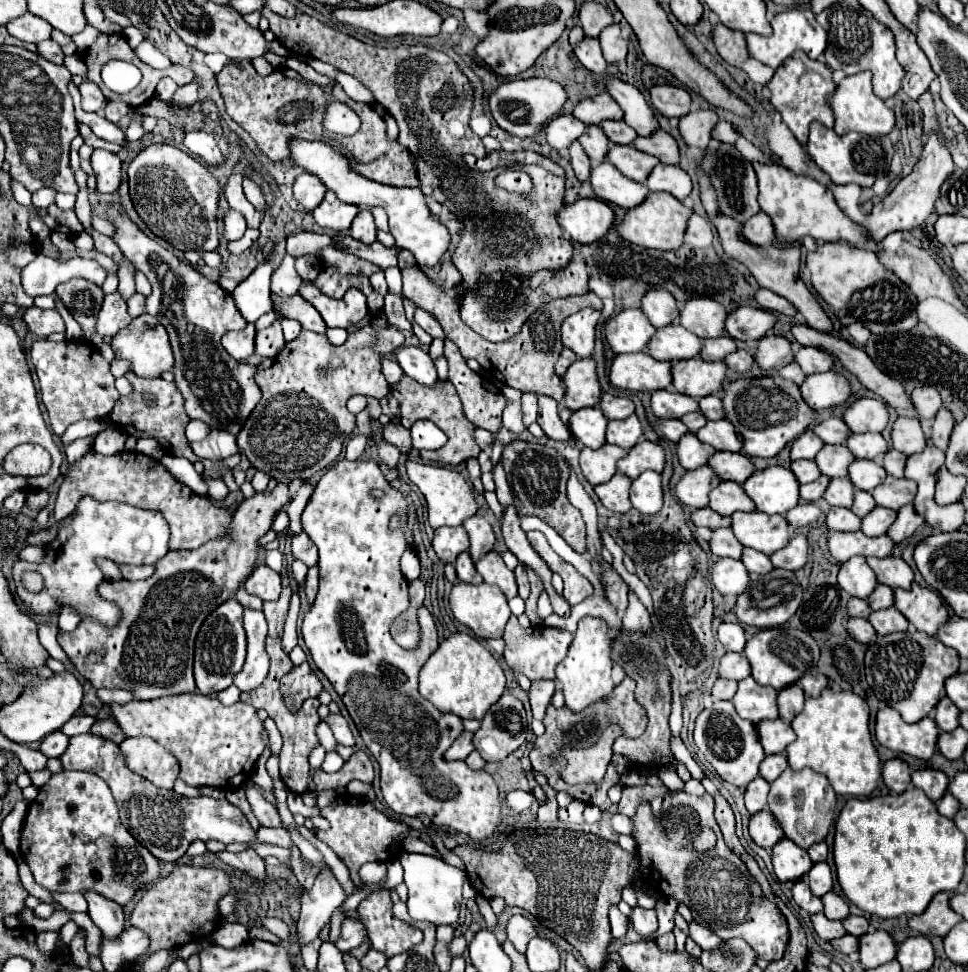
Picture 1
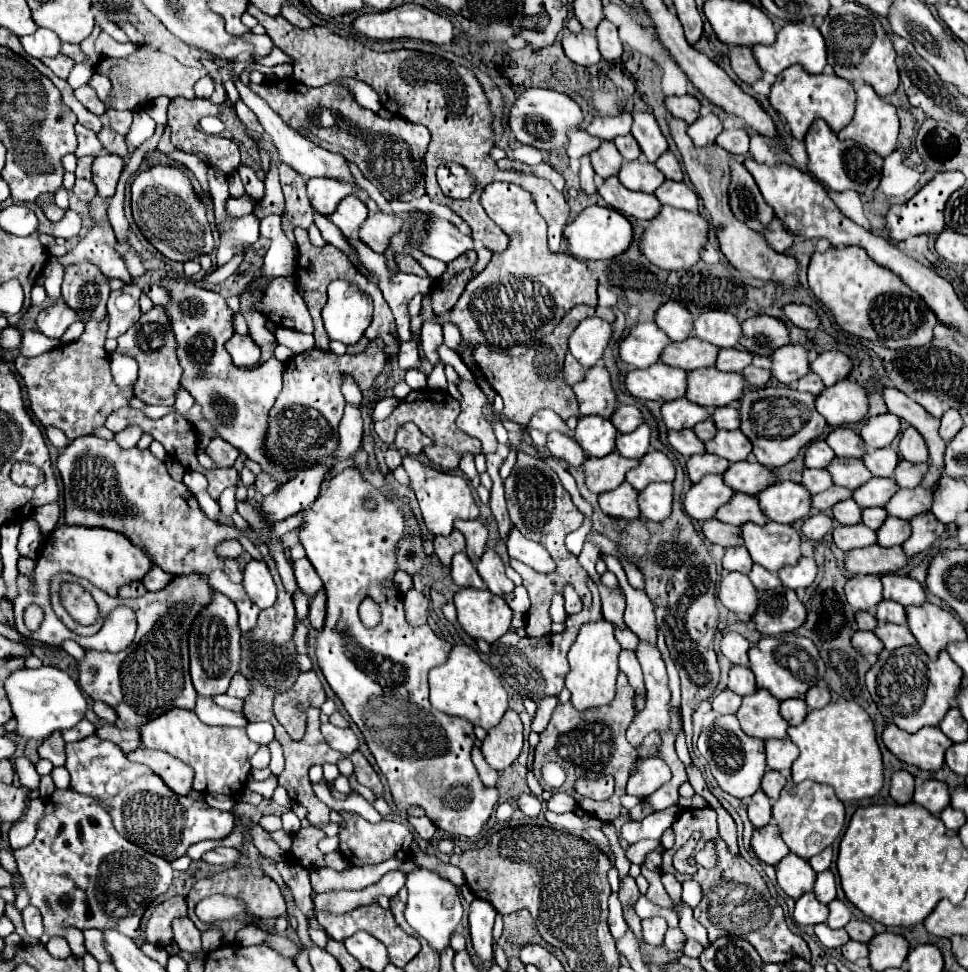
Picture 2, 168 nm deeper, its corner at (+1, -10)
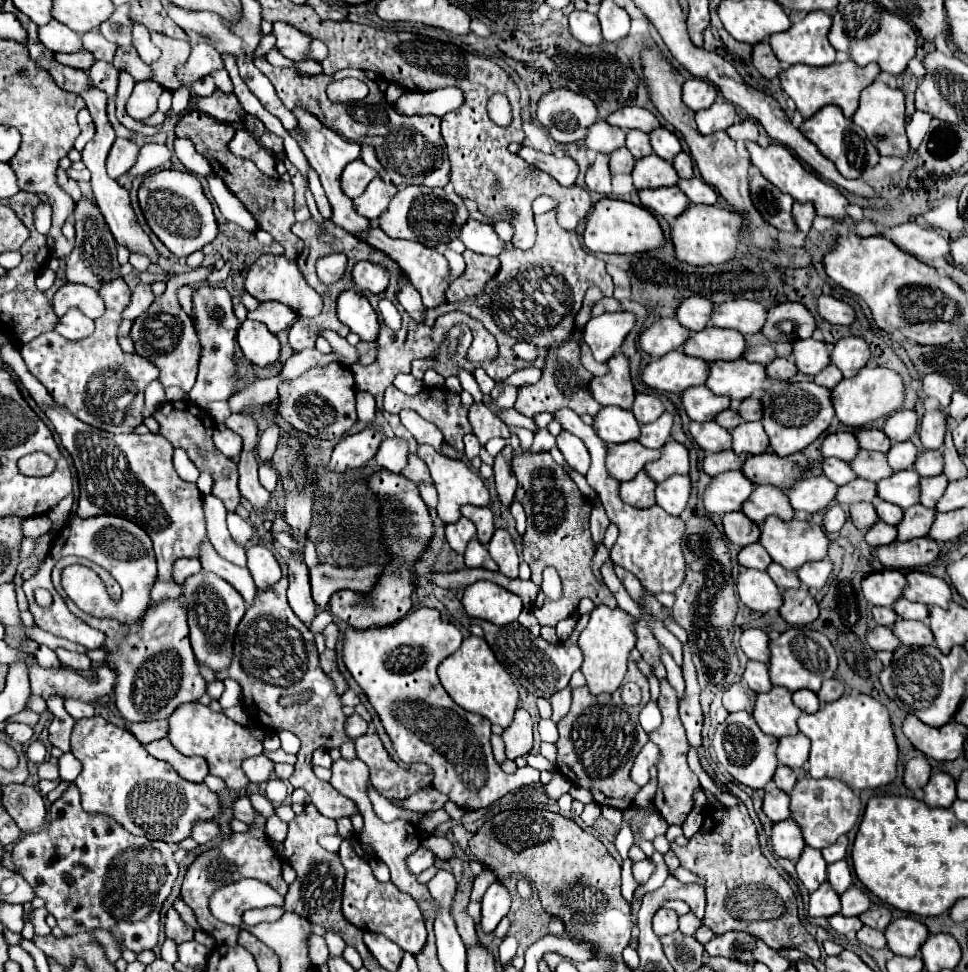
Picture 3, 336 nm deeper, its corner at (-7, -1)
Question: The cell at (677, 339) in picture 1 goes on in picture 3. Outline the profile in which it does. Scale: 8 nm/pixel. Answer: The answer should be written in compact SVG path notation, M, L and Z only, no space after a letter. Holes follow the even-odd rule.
M706 327L698 333L692 333L690 339L684 343L682 351L690 357L700 357L704 361L728 361L728 359L740 359L746 351L746 339L744 335L732 331L732 329L716 329Z

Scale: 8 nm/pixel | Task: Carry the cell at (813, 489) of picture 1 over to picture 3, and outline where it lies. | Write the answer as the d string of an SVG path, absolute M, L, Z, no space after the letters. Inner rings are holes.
M854 479L852 483L846 483L838 489L836 501L840 505L852 505L852 503L874 503L876 501L876 483L866 481L866 479Z

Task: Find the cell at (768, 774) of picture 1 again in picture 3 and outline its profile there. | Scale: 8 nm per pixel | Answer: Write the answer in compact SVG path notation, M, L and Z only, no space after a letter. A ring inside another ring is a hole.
M778 765L776 775L774 775L774 783L776 783L784 793L790 793L790 791L792 791L796 779L798 779L798 775L796 775L794 769L790 769L790 767L786 767L786 765Z

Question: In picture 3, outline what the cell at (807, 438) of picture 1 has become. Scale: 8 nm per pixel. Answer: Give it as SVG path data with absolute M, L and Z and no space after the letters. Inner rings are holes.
M840 431L832 433L822 443L822 455L824 457L836 457L846 463L850 463L860 451L860 445L856 443L854 431Z

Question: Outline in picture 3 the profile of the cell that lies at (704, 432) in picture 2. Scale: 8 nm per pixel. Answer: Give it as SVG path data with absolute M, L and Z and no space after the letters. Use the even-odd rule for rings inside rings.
M732 407L732 409L722 411L722 413L716 417L716 423L718 423L718 425L722 425L724 429L734 429L734 427L738 427L738 425L742 423L742 419L740 419L740 415L738 415L736 407Z

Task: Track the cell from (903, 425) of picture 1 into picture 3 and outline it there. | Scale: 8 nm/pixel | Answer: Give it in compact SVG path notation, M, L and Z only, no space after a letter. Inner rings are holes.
M942 407L924 413L924 419L920 423L920 439L926 449L940 449L944 445L946 419L948 413Z

